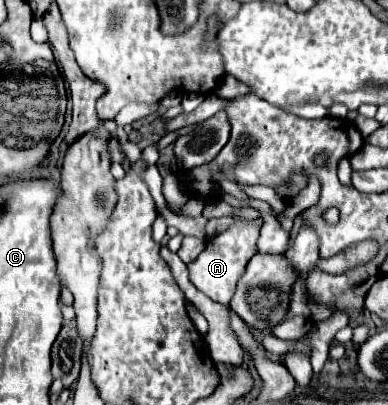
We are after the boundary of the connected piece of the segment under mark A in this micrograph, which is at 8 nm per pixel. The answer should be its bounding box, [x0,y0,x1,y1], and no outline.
[188,219,258,305]

